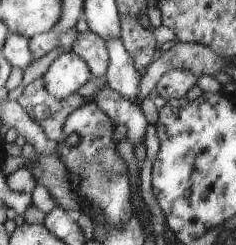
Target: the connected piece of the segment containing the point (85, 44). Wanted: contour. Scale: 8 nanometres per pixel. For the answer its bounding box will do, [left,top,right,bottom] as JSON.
[71,30,109,77]

